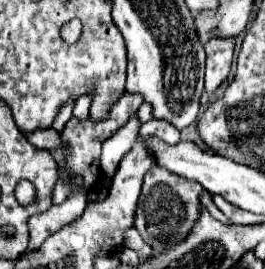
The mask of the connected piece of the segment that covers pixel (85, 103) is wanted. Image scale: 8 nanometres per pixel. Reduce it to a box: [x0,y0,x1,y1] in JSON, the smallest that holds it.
[73,94,93,120]

